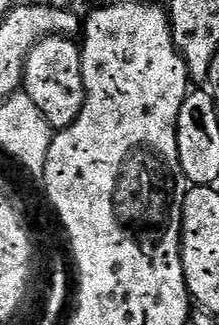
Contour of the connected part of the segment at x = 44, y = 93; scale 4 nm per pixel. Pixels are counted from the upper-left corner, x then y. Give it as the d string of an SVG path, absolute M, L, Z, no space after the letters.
M65 35L42 37L25 61L23 93L34 100L53 131L75 123L85 106L80 44Z

